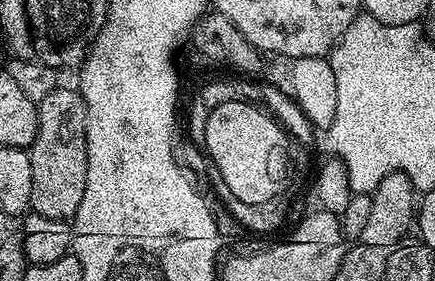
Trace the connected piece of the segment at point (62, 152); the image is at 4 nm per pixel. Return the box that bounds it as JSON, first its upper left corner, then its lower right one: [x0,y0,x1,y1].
[31,86,87,221]

